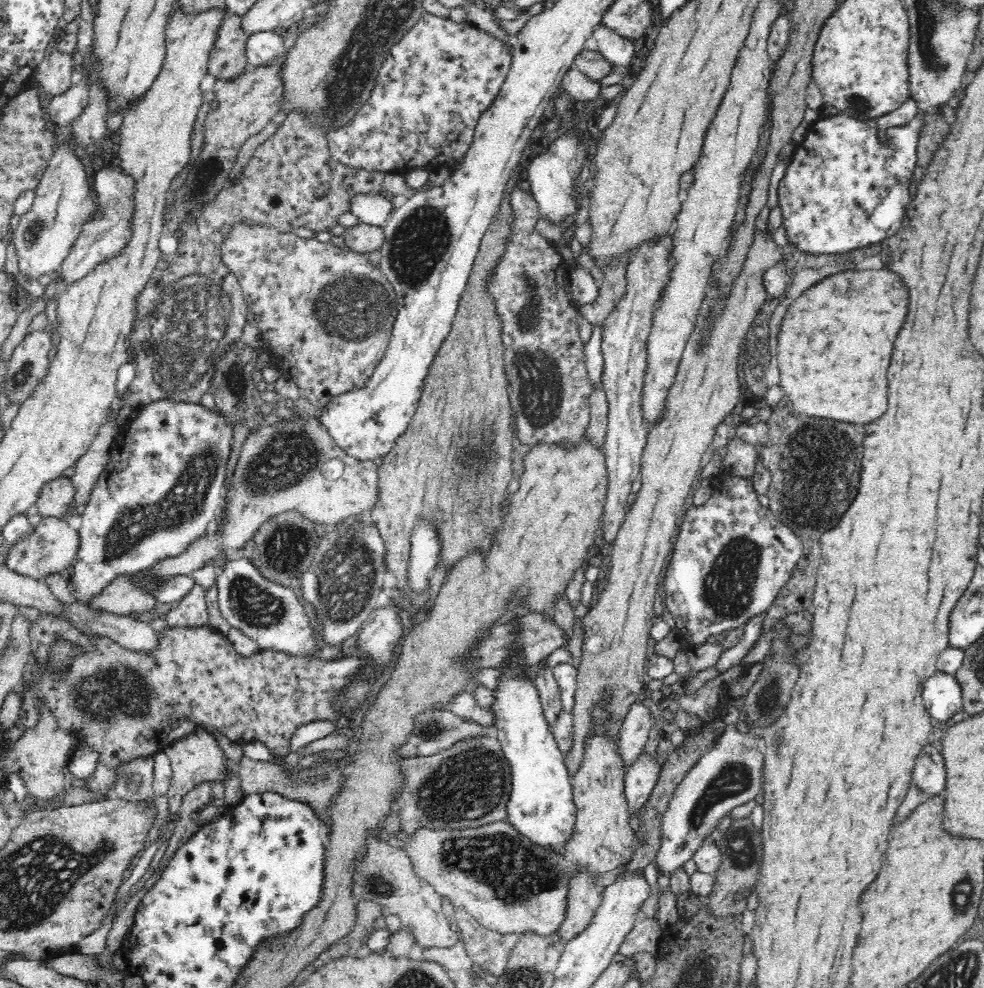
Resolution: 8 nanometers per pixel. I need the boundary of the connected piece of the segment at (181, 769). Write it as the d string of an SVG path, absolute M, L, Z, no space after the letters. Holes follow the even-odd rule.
M196 731L188 736L182 737L170 746L163 750L169 756L172 763L173 776L168 793L165 798L168 798L168 808L171 814L180 812L181 803L185 795L198 787L201 783L210 783L211 781L220 780L226 787L225 803L228 806L236 806L245 798L245 793L242 791L242 779L240 772L232 762L226 761L224 750L220 748L218 742L206 731ZM226 764L233 767L233 772L228 776L226 774Z

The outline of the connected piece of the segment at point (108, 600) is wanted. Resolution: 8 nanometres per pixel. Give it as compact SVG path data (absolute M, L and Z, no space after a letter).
M134 575L116 577L104 593L87 602L88 606L107 610L114 614L130 614L138 616L143 612L153 612L157 600L154 595L143 592L132 583Z

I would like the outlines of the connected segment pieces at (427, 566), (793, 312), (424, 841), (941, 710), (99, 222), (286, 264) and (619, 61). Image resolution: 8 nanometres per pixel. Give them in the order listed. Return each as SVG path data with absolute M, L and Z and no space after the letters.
M420 521L411 536L409 585L414 591L424 591L438 562L440 541L430 523Z
M890 270L842 272L808 288L788 308L778 334L780 386L794 408L806 416L842 422L872 422L886 410L886 368L892 356L892 342L908 312L908 290L898 274Z
M497 821L476 828L446 830L443 827L418 826L407 834L401 832L397 844L412 863L413 871L442 897L449 898L453 906L471 911L472 917L483 928L508 934L510 932L551 935L560 929L566 918L566 907L570 881L582 870L578 864L572 866L560 853L542 847L516 830L507 821Z
M937 670L924 683L922 696L926 710L936 724L943 725L963 710L962 689L953 674Z
M112 164L110 169L96 171L91 180L94 190L96 209L94 214L84 223L74 244L71 246L68 256L59 267L59 276L63 278L65 286L72 284L76 278L82 278L96 266L96 262L116 254L124 244L128 242L130 234L130 218L132 218L132 194L134 194L134 179L128 175L122 175L116 166Z
M236 220L230 226L228 234L224 234L222 244L220 244L220 261L237 278L247 300L247 309L253 312L256 317L254 318L255 326L262 333L262 340L268 352L276 355L278 369L288 374L296 383L300 397L308 398L317 409L322 409L330 402L330 398L361 389L366 381L370 380L387 351L389 340L392 339L393 323L397 316L395 290L379 269L379 265L372 265L372 262L369 262L363 253L357 253L344 247L338 248L330 241L322 243L315 237L300 238L294 231L282 232L273 226L269 226L269 224L247 222L247 220Z
M604 24L595 29L593 37L597 40L598 51L614 69L623 70L630 64L634 54L633 40L620 36Z

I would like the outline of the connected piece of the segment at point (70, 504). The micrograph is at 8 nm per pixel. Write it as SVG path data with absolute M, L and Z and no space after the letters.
M60 476L43 486L35 506L42 517L82 514L84 506L75 502L75 496L73 480Z

